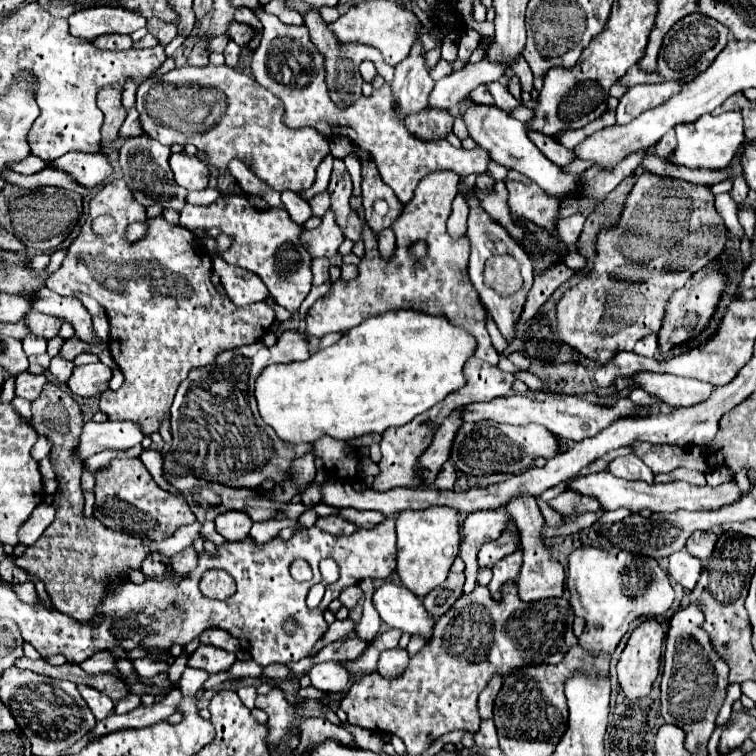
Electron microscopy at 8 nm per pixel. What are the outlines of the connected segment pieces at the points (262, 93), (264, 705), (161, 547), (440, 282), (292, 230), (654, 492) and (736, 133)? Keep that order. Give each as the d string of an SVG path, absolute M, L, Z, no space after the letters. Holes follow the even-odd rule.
M206 66L206 68L176 68L164 76L154 76L144 80L136 92L136 108L140 112L140 122L146 134L160 144L194 144L200 152L206 154L208 164L218 174L228 174L228 162L238 158L242 160L262 182L270 188L284 192L302 192L314 184L316 168L328 154L328 140L318 136L314 128L286 128L282 124L282 104L280 100L266 92L254 78L230 68L230 66ZM152 86L166 86L166 102Z
M280 688L270 690L266 696L258 696L255 707L268 712L268 742L278 742L290 736L294 724L294 708L284 700L284 692Z
M194 522L194 524L190 524L190 526L178 528L176 534L172 534L172 536L166 538L166 540L160 540L160 542L156 542L156 540L142 540L142 542L150 548L150 552L160 552L160 554L166 554L168 558L172 558L176 552L180 552L180 550L192 546L194 538L200 536L198 530L200 530L200 524Z
M440 170L424 176L416 188L414 200L410 200L410 204L404 206L402 214L392 224L396 234L394 248L396 252L390 260L380 256L378 238L366 226L364 210L358 208L356 212L362 218L362 242L366 244L366 254L360 262L360 278L354 278L350 282L346 280L334 282L332 288L320 300L314 302L314 306L306 315L308 335L322 338L324 334L330 332L346 334L350 328L362 324L372 314L378 316L386 310L412 308L428 314L446 314L448 320L452 320L456 326L462 326L476 336L478 340L476 358L496 366L500 356L496 354L486 330L486 308L482 306L478 292L474 290L466 274L470 240L468 236L452 240L446 232L446 220L450 216L454 196L456 196L456 172ZM416 242L426 244L426 256L422 260L416 260L416 256L410 252L412 244Z
M220 196L210 206L192 206L186 204L180 212L180 224L188 230L194 228L220 228L224 234L232 236L232 246L219 254L228 264L250 270L262 278L274 302L278 302L288 312L296 312L304 302L306 294L312 288L312 258L298 244L298 236L302 228L294 224L286 212L286 208L270 208L260 212L250 206L248 196Z
M602 470L590 476L582 476L572 480L570 490L576 490L586 496L594 496L602 508L606 510L616 510L616 508L630 508L632 512L640 512L648 508L650 512L676 512L676 510L690 510L690 512L700 512L700 510L718 510L724 506L730 506L738 502L744 492L736 486L734 480L720 484L716 488L712 486L702 486L694 488L686 482L670 482L670 484L642 484L642 482L628 482L622 478L612 476L610 472Z
M722 112L718 116L704 114L696 122L678 124L674 130L678 138L678 148L674 156L670 156L670 162L686 168L708 168L708 170L726 168L746 140L740 112Z

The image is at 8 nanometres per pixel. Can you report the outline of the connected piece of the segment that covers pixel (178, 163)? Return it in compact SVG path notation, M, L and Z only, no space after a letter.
M186 152L172 154L170 168L176 182L186 190L204 190L208 186L210 170L198 156L188 156Z

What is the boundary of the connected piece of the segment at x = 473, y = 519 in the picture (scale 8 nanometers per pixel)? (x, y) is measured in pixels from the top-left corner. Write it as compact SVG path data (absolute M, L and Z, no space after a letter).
M504 508L496 510L480 510L474 514L468 514L462 526L462 544L460 544L460 558L466 562L466 580L476 580L478 564L476 564L476 552L482 544L498 540L502 532L508 528L510 514Z

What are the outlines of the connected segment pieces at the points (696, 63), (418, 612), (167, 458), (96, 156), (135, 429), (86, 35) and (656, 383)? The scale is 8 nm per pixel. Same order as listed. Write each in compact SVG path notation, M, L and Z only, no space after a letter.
M700 12L688 14L686 18L678 20L678 24L674 24L674 28L664 36L656 72L646 74L638 66L634 66L630 68L630 72L626 72L626 76L620 82L626 86L634 86L642 82L668 82L668 80L690 82L694 76L698 76L698 72L704 72L714 62L714 58L724 50L728 42L728 34L730 30L726 26L722 26L716 20L710 20L708 16L702 16Z
M384 582L380 588L376 588L372 604L382 622L388 626L398 628L410 636L422 636L424 642L430 642L434 618L426 612L422 598L412 594L408 588Z
M282 332L278 336L278 342L274 346L264 346L262 342L254 342L248 346L238 346L232 350L226 350L218 354L214 364L206 368L194 368L190 370L188 378L180 384L174 404L170 408L170 432L172 432L172 448L162 456L162 476L164 478L182 478L182 476L196 476L208 482L218 482L232 488L256 488L264 480L282 482L288 480L290 460L302 456L306 450L310 450L310 444L294 446L290 442L282 442L278 434L262 420L256 408L254 398L254 382L260 376L262 368L268 364L288 364L306 360L310 356L308 352L308 340L302 338L298 332Z
M68 152L52 162L56 168L66 168L82 186L96 188L100 186L112 172L112 164L108 156L100 152Z
M86 422L84 432L78 444L78 456L86 460L94 452L102 452L106 448L114 450L128 450L140 444L144 438L142 426L136 422Z
M122 6L84 8L80 12L74 12L74 16L68 16L70 34L84 40L94 40L102 34L132 34L144 24L144 16Z
M638 372L632 380L638 388L646 390L650 396L660 398L674 408L690 408L706 402L714 390L714 386L708 382L658 372Z

